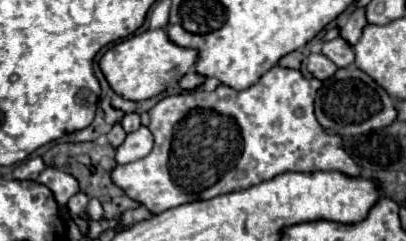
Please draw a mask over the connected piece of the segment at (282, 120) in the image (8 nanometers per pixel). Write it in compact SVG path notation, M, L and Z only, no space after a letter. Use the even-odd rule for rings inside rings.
M274 66L254 86L238 92L220 84L216 90L206 92L196 88L160 100L150 110L150 132L154 136L152 152L132 164L116 166L112 172L114 184L122 188L132 200L148 206L154 214L176 208L196 200L210 200L218 194L250 188L282 172L316 172L338 170L348 176L358 176L360 166L344 152L340 136L330 136L322 130L314 116L314 96L322 84L316 78L304 78L300 70ZM240 170L244 176L240 178Z

